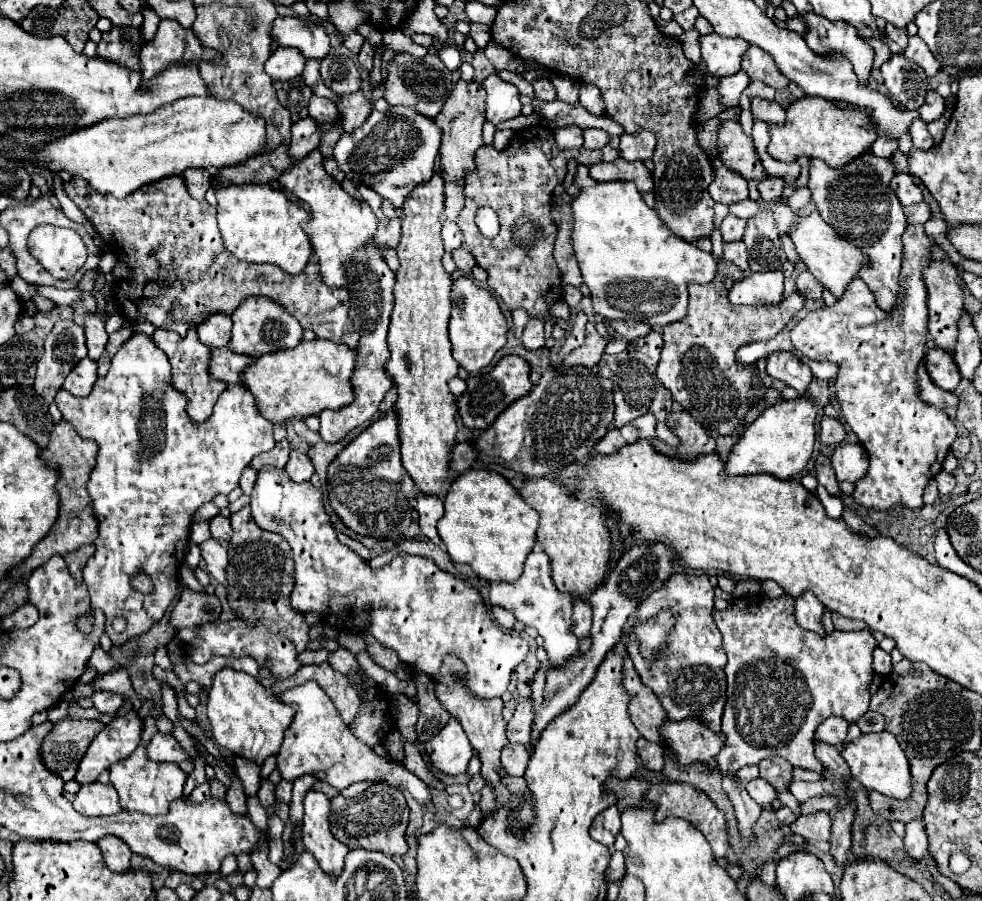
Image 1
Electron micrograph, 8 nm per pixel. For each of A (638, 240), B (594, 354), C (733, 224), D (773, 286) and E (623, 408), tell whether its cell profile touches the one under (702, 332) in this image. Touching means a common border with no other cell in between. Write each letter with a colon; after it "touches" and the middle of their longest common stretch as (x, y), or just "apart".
A: touches (688, 299)
B: apart
C: apart
D: touches (742, 304)
E: touches (656, 369)

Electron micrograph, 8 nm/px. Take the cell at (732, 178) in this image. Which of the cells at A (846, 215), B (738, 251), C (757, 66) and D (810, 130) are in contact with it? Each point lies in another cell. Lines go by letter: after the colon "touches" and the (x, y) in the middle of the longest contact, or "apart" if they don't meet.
A: apart
B: apart
C: apart
D: apart

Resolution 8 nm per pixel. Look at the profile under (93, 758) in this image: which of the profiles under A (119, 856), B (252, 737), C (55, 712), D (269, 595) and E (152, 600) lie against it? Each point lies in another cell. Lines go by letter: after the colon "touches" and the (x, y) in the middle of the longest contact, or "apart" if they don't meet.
A: apart
B: apart
C: apart
D: apart
E: apart

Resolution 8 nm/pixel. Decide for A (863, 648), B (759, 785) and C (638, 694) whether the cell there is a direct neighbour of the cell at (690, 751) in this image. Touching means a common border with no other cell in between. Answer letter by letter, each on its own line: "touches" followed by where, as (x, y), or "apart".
A: touches (722, 745)
B: apart
C: touches (659, 730)

